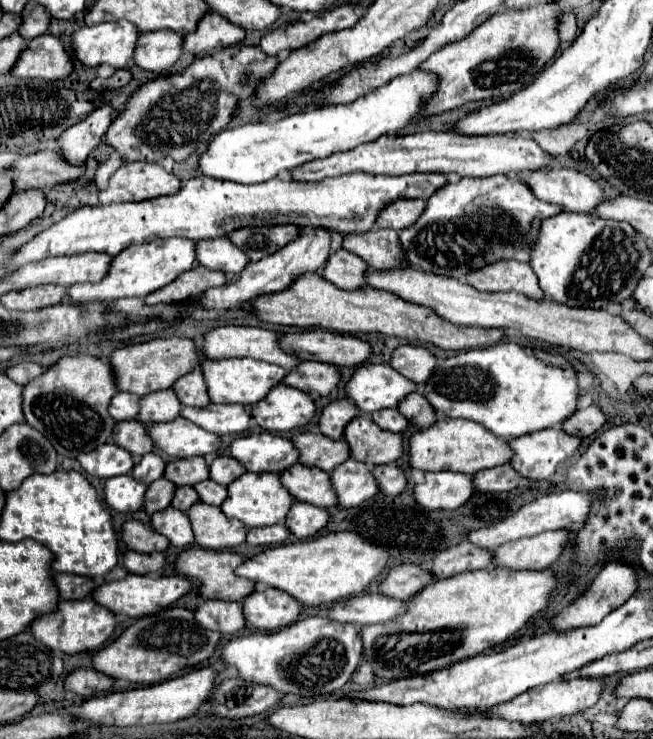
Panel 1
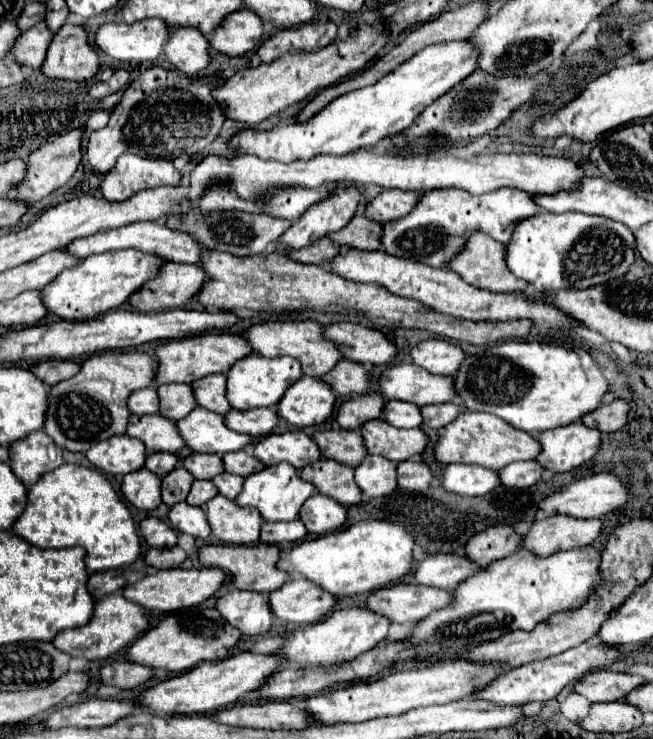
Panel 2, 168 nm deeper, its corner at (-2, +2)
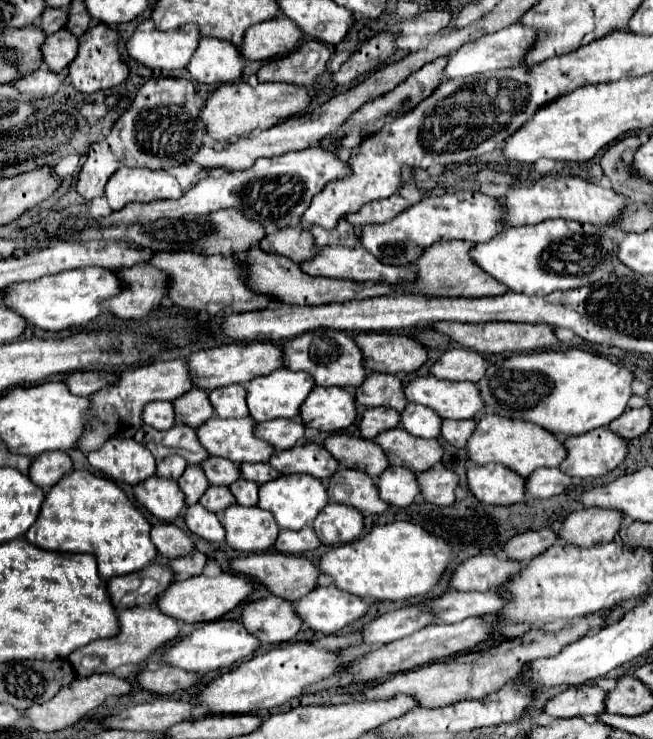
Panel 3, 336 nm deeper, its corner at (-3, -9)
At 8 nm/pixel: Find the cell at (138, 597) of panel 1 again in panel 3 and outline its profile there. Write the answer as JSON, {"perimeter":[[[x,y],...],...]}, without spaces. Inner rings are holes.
{"perimeter":[[[222,573],[218,577],[198,575],[198,577],[190,577],[186,581],[172,583],[168,593],[164,593],[164,599],[160,599],[160,603],[156,603],[156,607],[160,607],[160,611],[164,611],[166,615],[172,615],[184,623],[208,623],[208,621],[216,621],[216,619],[224,617],[226,613],[230,613],[232,609],[236,609],[252,593],[252,589],[254,589],[252,581],[238,573]]]}

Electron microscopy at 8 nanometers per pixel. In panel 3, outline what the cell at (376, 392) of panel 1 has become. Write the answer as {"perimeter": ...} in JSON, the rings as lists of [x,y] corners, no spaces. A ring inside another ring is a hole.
{"perimeter":[[[416,377],[406,385],[406,395],[412,403],[432,407],[444,419],[474,419],[486,407],[478,385],[472,381]]]}

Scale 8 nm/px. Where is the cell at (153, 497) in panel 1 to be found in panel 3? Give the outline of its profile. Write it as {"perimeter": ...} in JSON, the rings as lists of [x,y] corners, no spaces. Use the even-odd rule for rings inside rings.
{"perimeter":[[[188,465],[182,477],[178,479],[184,495],[186,495],[186,505],[198,503],[198,499],[204,495],[204,491],[210,487],[204,471],[200,465]]]}

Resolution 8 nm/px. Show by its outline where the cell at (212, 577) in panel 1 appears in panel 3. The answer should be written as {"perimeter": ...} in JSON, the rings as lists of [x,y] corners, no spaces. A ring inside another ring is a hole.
{"perimeter":[[[256,553],[256,555],[238,557],[232,561],[232,569],[236,569],[238,573],[242,573],[246,577],[256,577],[258,581],[262,581],[268,587],[268,591],[272,595],[284,597],[292,603],[296,603],[298,599],[308,595],[316,587],[316,581],[320,575],[320,569],[308,557],[284,555],[284,553]]]}

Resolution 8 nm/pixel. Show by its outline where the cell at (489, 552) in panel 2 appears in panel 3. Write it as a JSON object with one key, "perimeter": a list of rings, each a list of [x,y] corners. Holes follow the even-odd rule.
{"perimeter":[[[542,529],[542,531],[526,531],[522,535],[516,535],[510,539],[504,547],[504,551],[516,551],[506,553],[510,559],[524,559],[526,563],[538,557],[540,553],[528,553],[528,551],[546,551],[548,547],[556,545],[560,541],[558,533],[554,529]]]}

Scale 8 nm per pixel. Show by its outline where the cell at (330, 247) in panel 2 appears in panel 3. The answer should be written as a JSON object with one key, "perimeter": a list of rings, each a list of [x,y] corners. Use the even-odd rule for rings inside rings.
{"perimeter":[[[300,225],[270,233],[258,245],[268,253],[280,253],[294,263],[302,263],[304,259],[312,259],[316,255],[316,245],[310,231],[304,231]]]}

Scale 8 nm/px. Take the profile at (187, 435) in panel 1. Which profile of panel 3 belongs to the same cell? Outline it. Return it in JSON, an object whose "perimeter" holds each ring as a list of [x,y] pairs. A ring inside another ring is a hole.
{"perimeter":[[[212,417],[198,429],[200,443],[208,449],[210,455],[232,459],[234,463],[260,463],[268,461],[274,453],[274,447],[254,435],[256,421],[246,419],[222,419]]]}

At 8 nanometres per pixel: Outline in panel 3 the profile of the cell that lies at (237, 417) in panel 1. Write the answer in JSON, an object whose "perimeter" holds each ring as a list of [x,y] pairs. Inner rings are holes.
{"perimeter":[[[300,417],[296,419],[274,419],[266,423],[258,423],[256,435],[268,443],[272,443],[276,449],[290,449],[304,441],[306,437],[306,425]]]}

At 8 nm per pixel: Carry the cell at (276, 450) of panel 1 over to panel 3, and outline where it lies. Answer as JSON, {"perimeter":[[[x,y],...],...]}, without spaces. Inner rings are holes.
{"perimeter":[[[316,443],[296,445],[286,451],[276,451],[270,459],[270,465],[280,473],[308,473],[316,479],[330,479],[340,463],[328,455],[328,451]]]}

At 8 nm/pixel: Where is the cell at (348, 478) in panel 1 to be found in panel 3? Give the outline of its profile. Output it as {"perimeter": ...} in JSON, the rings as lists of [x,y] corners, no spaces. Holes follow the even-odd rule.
{"perimeter":[[[388,467],[376,485],[380,489],[380,497],[396,507],[412,505],[420,493],[416,473],[406,467]]]}

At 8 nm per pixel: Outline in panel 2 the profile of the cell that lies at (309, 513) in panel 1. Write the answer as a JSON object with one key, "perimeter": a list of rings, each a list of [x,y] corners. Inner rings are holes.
{"perimeter":[[[313,494],[301,508],[299,520],[307,526],[307,532],[311,534],[327,534],[335,528],[339,528],[345,522],[347,510],[339,506],[339,502],[323,496]]]}

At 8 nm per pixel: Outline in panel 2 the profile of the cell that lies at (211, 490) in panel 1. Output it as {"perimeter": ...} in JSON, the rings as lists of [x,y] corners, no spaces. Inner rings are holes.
{"perimeter":[[[219,474],[211,480],[217,488],[217,492],[225,498],[235,498],[239,492],[241,492],[241,486],[243,486],[243,478],[241,476],[233,476],[233,474]]]}

